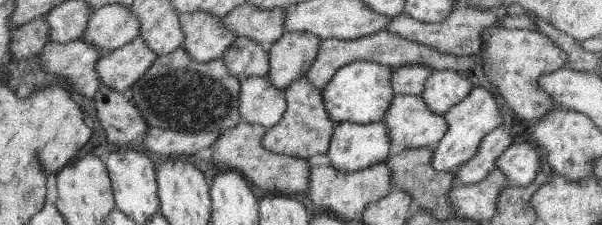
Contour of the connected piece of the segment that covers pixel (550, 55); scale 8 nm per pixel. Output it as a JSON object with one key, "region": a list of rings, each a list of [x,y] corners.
{"region":[[[497,25],[484,29],[482,40],[479,56],[484,61],[484,73],[519,118],[539,120],[552,109],[561,108],[539,83],[542,75],[568,67],[567,55],[548,36],[537,30],[508,29]]]}

